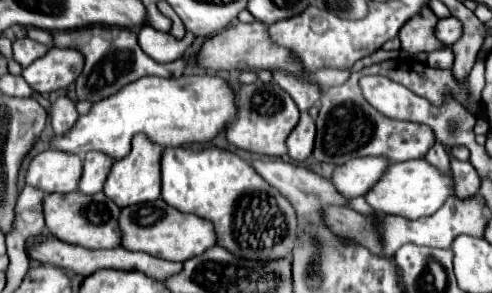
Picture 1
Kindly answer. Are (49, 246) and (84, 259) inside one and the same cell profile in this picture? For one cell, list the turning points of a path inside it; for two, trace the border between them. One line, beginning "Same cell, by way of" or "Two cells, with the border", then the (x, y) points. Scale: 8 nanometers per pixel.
Same cell, by way of (66, 250)

